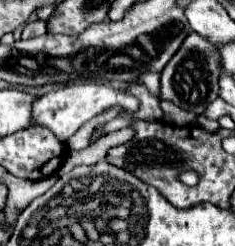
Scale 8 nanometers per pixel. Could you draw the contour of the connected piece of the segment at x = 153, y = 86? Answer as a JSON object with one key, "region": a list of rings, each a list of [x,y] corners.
{"region":[[[145,73],[141,75],[141,81],[147,85],[149,93],[159,99],[159,73]]]}

